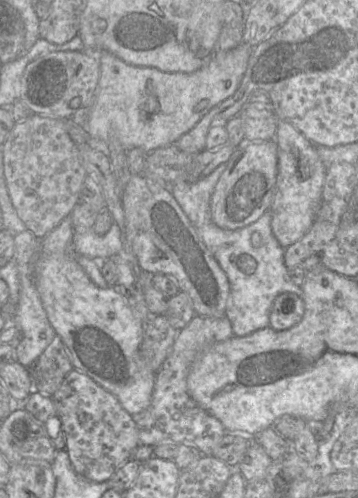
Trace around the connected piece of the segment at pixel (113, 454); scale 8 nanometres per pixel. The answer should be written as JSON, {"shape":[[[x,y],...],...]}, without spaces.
{"shape":[[[70,371],[51,396],[55,415],[60,419],[66,438],[65,449],[78,474],[92,482],[107,482],[140,445],[138,428],[110,392],[81,371]]]}

